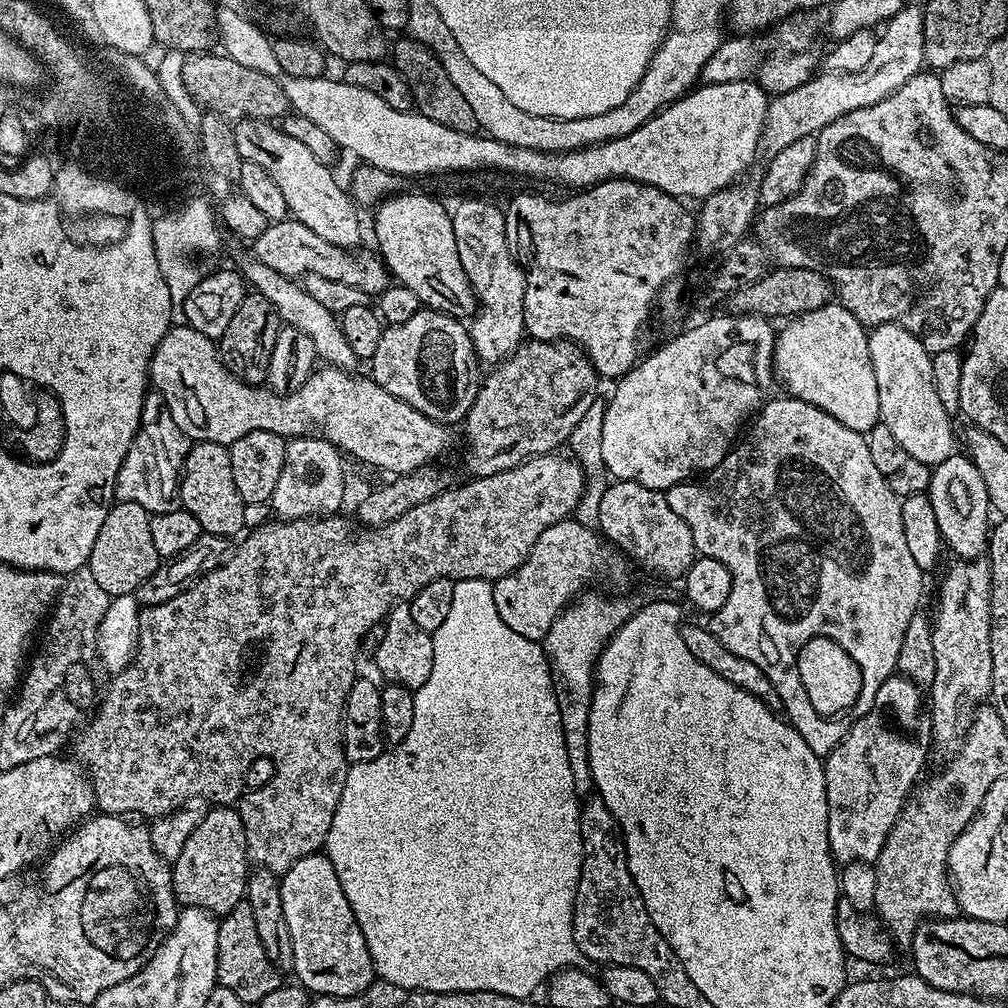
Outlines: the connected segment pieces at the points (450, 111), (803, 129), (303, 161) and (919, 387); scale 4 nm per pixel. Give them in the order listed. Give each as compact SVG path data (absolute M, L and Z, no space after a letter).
M400 38L397 44L393 43L390 48L390 62L406 78L406 86L410 86L412 103L415 111L421 112L430 122L442 122L450 130L462 130L463 132L475 133L478 125L474 118L474 110L466 103L466 98L454 86L454 81L446 78L446 70L442 70L442 62L422 42L411 38Z
M908 2L902 10L898 10L898 14L894 14L894 18L883 25L882 31L877 35L870 63L862 66L862 70L824 70L812 75L805 84L794 90L775 93L769 99L766 122L762 126L759 162L753 163L739 182L710 194L702 201L699 205L700 212L696 216L695 247L700 247L704 252L719 253L721 249L727 250L736 241L745 239L758 215L764 165L772 161L778 150L786 150L786 146L798 142L798 138L816 136L830 122L842 118L842 114L850 114L850 110L862 110L862 106L874 106L874 102L890 98L890 94L894 94L898 86L906 86L906 82L919 74L925 64L924 9L919 3L916 5Z
M241 120L235 125L234 135L241 160L255 162L269 172L270 178L282 189L291 219L310 226L314 234L334 242L334 246L355 249L360 240L358 205L342 185L336 181L333 169L318 162L302 142L290 138L275 123L266 120Z
M879 324L868 332L870 362L874 366L874 379L878 381L878 406L880 423L894 434L902 450L906 450L918 462L929 466L950 458L957 447L952 433L952 420L948 408L936 389L936 376L932 373L933 357L924 344L897 324Z

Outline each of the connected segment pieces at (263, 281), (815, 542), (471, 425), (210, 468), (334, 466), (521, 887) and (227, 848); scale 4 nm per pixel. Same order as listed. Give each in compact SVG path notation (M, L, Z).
M255 258L242 261L238 265L238 271L251 291L262 294L262 298L266 298L276 307L281 321L301 328L310 336L311 341L314 342L317 357L325 365L349 370L357 367L356 355L354 350L350 350L350 342L346 342L346 334L342 334L342 326L337 313L326 310L326 306L320 305L315 298L310 298L310 294L306 294L303 283L297 282L293 277L278 274L276 270Z
M780 394L777 400L770 400L755 413L747 429L748 437L746 432L738 446L733 447L718 466L714 466L703 478L693 478L685 480L683 484L670 486L666 495L670 510L674 510L674 514L678 514L678 518L690 526L697 553L718 558L718 562L730 570L730 594L722 610L711 613L712 633L718 642L722 642L722 646L726 646L726 650L738 654L738 658L746 658L746 662L754 662L754 666L760 667L762 674L774 682L780 708L788 723L798 730L798 734L802 734L806 746L810 746L816 756L824 758L838 747L842 738L846 738L850 726L854 726L854 722L858 722L858 718L870 710L874 694L878 694L878 686L882 686L882 682L886 682L886 678L896 672L898 650L902 647L906 626L910 626L910 618L914 618L921 607L920 595L924 592L926 576L914 563L906 547L906 537L902 531L901 497L890 490L886 478L882 478L878 466L874 466L874 458L870 458L870 446L866 446L864 433L850 430L850 426L842 426L842 422L838 422L838 418L830 418L826 410L810 406L810 402L802 402L796 396Z
M525 339L520 347L516 349L512 355L501 360L499 364L491 369L492 372L483 377L480 389L476 395L474 406L470 406L467 416L462 421L462 429L464 428L464 436L468 439L468 468L473 477L489 476L490 474L498 474L502 470L510 470L514 466L518 466L522 461L529 460L532 456L547 456L555 453L556 448L567 441L568 436L578 426L578 422L582 422L582 417L586 415L586 410L590 410L590 406L598 399L596 392L596 368L597 365L582 351L580 345L573 344L567 340L534 340Z
M201 440L189 447L188 456L184 459L184 471L180 473L178 504L194 514L194 518L198 518L201 532L233 538L232 536L239 537L245 531L245 503L238 494L238 486L234 486L234 470L230 470L230 454L225 445Z
M318 435L311 436L298 436L289 439L286 443L286 458L282 462L282 474L278 474L278 486L274 486L274 494L272 495L271 511L275 513L281 520L311 520L313 518L323 518L330 516L341 511L340 503L344 500L344 460L345 457L342 455L340 449L335 448L329 440L325 440L324 437Z
M456 580L456 581L455 581L455 583L454 583L454 599L453 599L453 602L452 602L452 605L451 605L451 606L450 606L450 614L449 614L449 615L448 615L448 617L446 617L446 618L445 618L445 619L444 619L444 621L443 621L443 622L442 622L442 626L438 626L438 630L437 630L437 631L436 631L436 632L434 632L434 633L432 633L432 641L433 641L433 642L434 642L434 666L433 666L433 667L432 667L432 669L431 669L431 670L430 670L430 678L429 678L429 679L428 679L428 681L427 681L427 682L426 682L426 683L424 683L424 684L423 684L423 686L422 686L422 687L420 687L420 688L418 688L418 689L415 689L415 692L414 692L414 722L410 722L410 734L406 734L406 738L402 738L402 742L401 742L401 743L400 743L400 744L398 744L398 745L395 745L395 747L393 747L393 748L392 748L392 749L391 749L391 750L386 750L386 751L384 751L384 752L383 752L383 753L382 753L382 755L381 755L381 756L379 756L379 757L378 757L378 758L374 758L374 759L373 759L373 760L371 760L371 761L370 761L370 762L362 762L362 763L361 763L361 764L352 764L352 765L351 765L351 767L349 767L349 769L348 769L348 773L347 773L347 774L346 774L346 782L345 782L345 783L344 783L344 785L343 785L343 786L342 786L342 798L338 798L338 810L334 810L334 822L330 822L330 830L329 830L329 831L328 831L328 837L327 837L327 838L326 838L326 842L325 842L325 843L324 843L324 846L323 846L323 851L324 851L324 852L325 852L325 853L326 853L326 855L327 855L327 856L328 856L328 857L329 857L329 858L330 858L330 862L331 862L331 863L332 863L332 865L333 865L333 866L334 866L334 874L338 874L338 882L342 882L342 894L346 894L346 898L347 898L347 899L348 899L348 901L349 901L349 902L350 902L350 910L354 910L354 918L358 918L358 926L359 926L359 927L360 927L360 929L361 929L361 930L362 930L362 934L363 934L363 935L364 935L364 937L365 937L365 938L366 938L366 946L367 946L367 947L368 947L368 949L369 949L369 950L370 950L370 958L371 958L371 959L372 959L372 966L373 966L373 969L374 969L374 972L375 972L375 975L376 975L376 976L377 976L377 977L379 977L379 979L382 979L382 980L385 980L385 981L386 981L386 982L390 982L390 983L391 983L391 984L393 984L393 985L394 985L394 986L402 986L402 987L403 987L403 988L417 988L417 990L418 990L418 991L419 991L419 992L497 992L497 993L498 993L498 994L506 994L506 995L507 995L507 996L509 996L509 997L510 997L510 998L518 998L518 999L519 999L519 1000L527 1000L527 999L529 999L529 998L532 998L532 997L535 997L535 996L536 996L536 995L537 995L537 994L536 994L536 993L535 993L535 992L536 992L536 987L538 987L538 986L539 986L539 984L540 984L540 987L541 987L541 985L543 985L543 984L544 984L544 983L545 983L545 981L547 981L547 979L548 979L548 977L549 977L549 976L551 976L551 975L552 975L552 973L553 973L553 972L555 972L555 971L557 971L557 970L559 970L559 969L562 969L562 968L584 968L584 967L585 967L585 964L586 964L586 961L585 961L585 959L584 959L584 956L583 956L583 954L581 954L581 952L580 952L580 951L579 951L579 950L578 950L578 946L577 946L577 945L576 945L576 943L575 943L575 942L574 942L574 938L573 938L573 937L572 937L572 911L573 911L573 910L574 910L574 902L575 902L575 901L576 901L576 887L577 887L577 886L578 886L578 878L579 878L579 877L580 877L580 871L581 871L581 870L582 870L582 858L583 858L583 857L584 857L584 839L583 839L583 838L582 838L582 830L581 830L581 829L580 829L580 809L581 809L581 807L582 807L582 800L581 800L581 797L579 797L579 796L577 796L577 795L576 795L576 791L575 791L575 790L574 790L574 773L573 773L573 772L571 772L571 771L570 771L570 758L566 758L566 738L565 738L565 737L564 737L564 735L563 735L563 734L562 734L562 722L561 722L561 721L560 721L560 711L559 711L559 710L558 710L558 698L557 698L557 697L556 697L556 691L554 691L554 690L553 690L553 688L552 688L552 672L551 672L551 670L549 670L549 668L548 668L548 655L547 655L547 654L546 654L546 653L544 653L544 650L543 650L543 647L541 647L541 645L540 645L540 644L539 644L539 643L537 643L537 641L534 641L534 640L531 640L531 639L530 639L530 638L522 638L522 634L514 634L514 630L510 630L510 626L506 626L506 622L502 622L502 618L498 618L498 606L494 606L494 590L493 590L493 589L492 589L492 584L491 584L491 583L489 583L489 581L486 581L486 580Z
M232 806L209 807L206 818L194 826L194 834L186 838L182 854L171 861L172 889L177 905L200 908L219 918L226 915L244 899L250 875L246 846L246 826L242 826L239 811Z

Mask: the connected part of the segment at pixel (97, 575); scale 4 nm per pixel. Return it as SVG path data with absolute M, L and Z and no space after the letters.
M138 502L113 503L106 522L102 522L102 530L98 530L98 538L94 538L94 550L90 550L86 565L102 590L106 590L109 598L133 595L161 563L162 557L150 535L150 513L138 506Z

